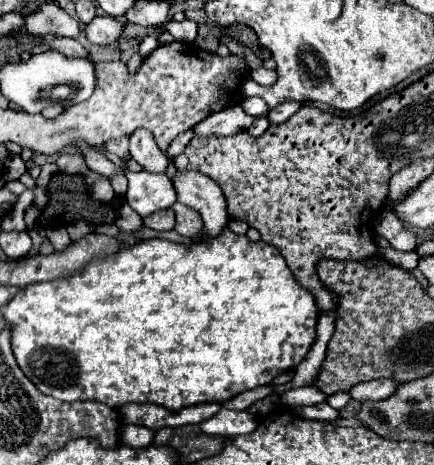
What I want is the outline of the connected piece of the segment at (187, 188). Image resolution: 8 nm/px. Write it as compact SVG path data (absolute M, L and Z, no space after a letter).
M178 172L172 182L178 194L178 202L200 212L204 220L202 240L212 240L212 236L226 228L230 220L226 198L214 180L200 172Z

